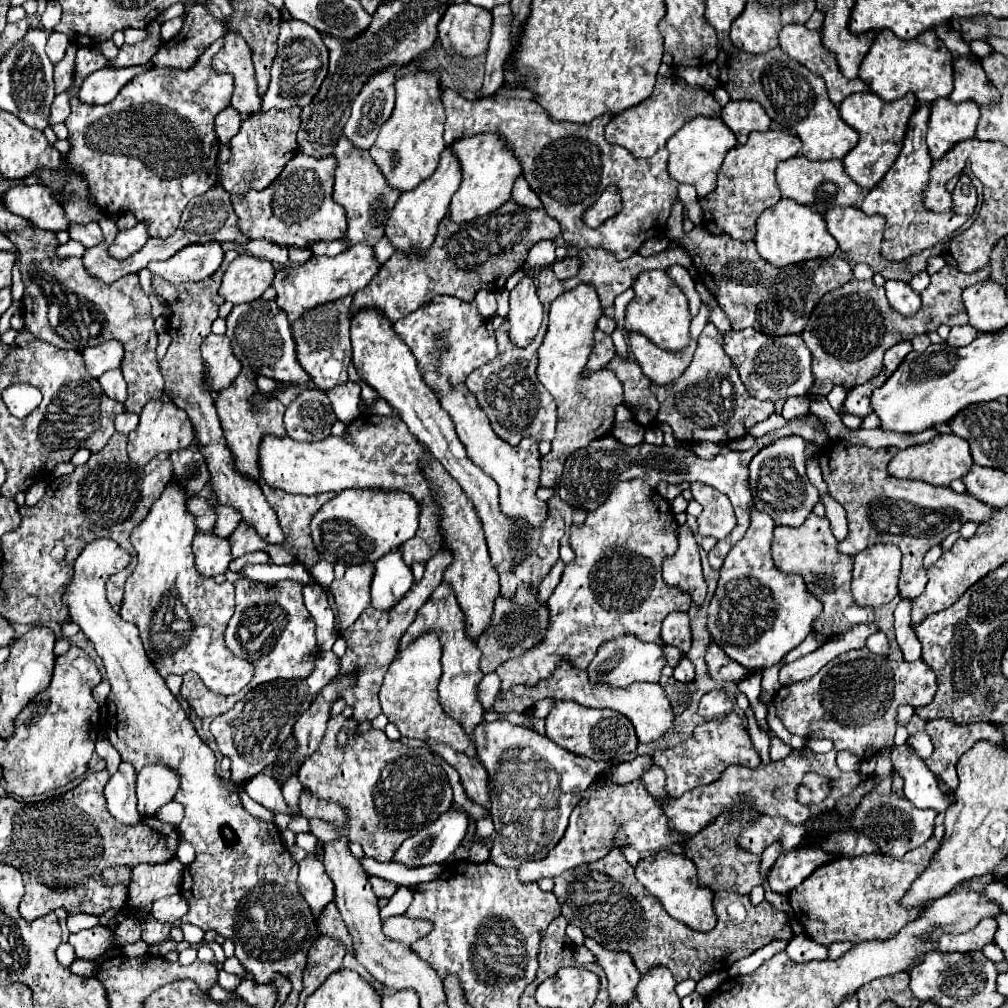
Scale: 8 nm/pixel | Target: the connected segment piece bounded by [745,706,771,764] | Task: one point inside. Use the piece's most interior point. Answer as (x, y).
(761, 742)

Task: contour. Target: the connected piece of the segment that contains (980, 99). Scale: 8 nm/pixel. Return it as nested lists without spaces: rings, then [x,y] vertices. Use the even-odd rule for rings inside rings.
[[[959,57],[955,61],[953,75],[953,93],[949,95],[951,103],[973,101],[977,105],[999,101],[999,91],[987,81],[985,71],[979,63],[969,57]]]

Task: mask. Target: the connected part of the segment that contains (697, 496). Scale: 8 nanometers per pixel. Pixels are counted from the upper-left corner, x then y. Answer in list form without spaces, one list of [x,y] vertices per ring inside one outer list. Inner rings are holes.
[[[691,483],[691,493],[693,499],[703,505],[703,511],[697,517],[699,535],[715,537],[717,541],[725,539],[735,527],[735,513],[729,497],[703,483]]]

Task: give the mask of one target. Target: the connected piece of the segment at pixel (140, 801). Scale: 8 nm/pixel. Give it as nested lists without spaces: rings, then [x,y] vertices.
[[[149,765],[137,773],[137,811],[151,817],[159,807],[173,801],[179,787],[177,773],[165,765]]]

